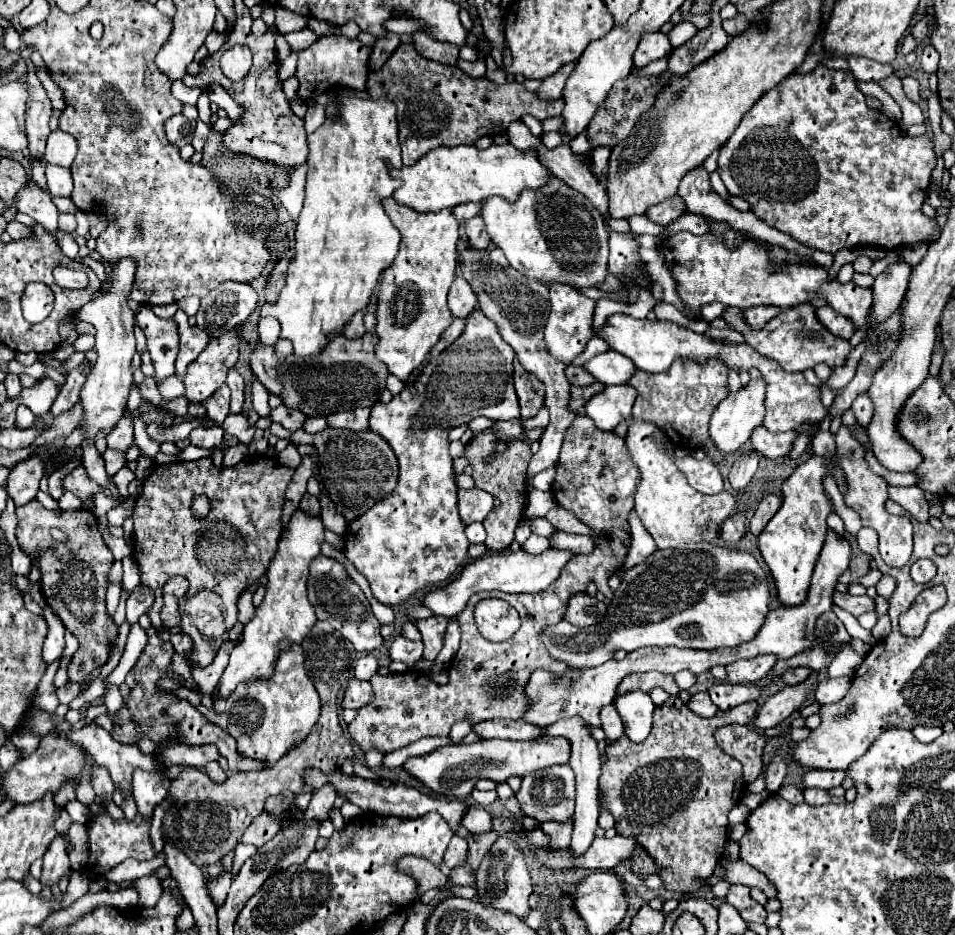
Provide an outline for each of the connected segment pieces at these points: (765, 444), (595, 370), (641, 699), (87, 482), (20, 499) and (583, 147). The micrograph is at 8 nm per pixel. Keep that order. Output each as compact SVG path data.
M757 427L755 433L751 435L751 447L769 457L769 459L777 459L777 457L785 457L789 453L789 449L793 447L793 437L797 435L797 431L787 431L787 433L771 433L765 427Z
M607 351L593 357L585 365L585 369L605 385L625 385L629 383L629 377L633 377L637 371L633 361L629 361L625 355L617 351Z
M631 691L625 693L625 697L617 697L615 699L615 707L623 719L623 727L625 727L625 735L635 741L641 743L645 741L645 737L651 733L651 725L653 725L653 701L647 693L641 691Z
M83 467L73 469L73 471L65 477L63 487L65 487L67 491L71 491L73 495L77 495L77 497L83 501L83 507L85 507L85 509L89 509L89 511L95 509L95 505L93 505L93 493L101 491L101 487L99 487L93 479L89 479L89 475L87 475L87 471L85 471Z
M31 455L13 467L7 479L7 493L13 497L15 505L25 505L35 499L41 477L43 477L41 455Z
M581 133L577 139L569 139L567 143L569 143L569 147L571 147L573 151L577 151L577 153L589 153L589 151L591 151L591 145L589 145L589 141L585 139L585 133Z

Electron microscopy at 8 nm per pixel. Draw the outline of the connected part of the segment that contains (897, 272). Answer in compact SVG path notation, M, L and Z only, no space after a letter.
M899 259L897 263L891 263L873 283L873 321L867 329L867 337L873 331L873 325L877 321L885 321L901 303L905 297L905 289L909 287L909 271L913 267Z

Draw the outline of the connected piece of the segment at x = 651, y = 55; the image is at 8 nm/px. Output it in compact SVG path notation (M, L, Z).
M657 31L657 33L647 33L645 37L641 37L641 43L637 45L637 51L633 53L633 63L641 69L645 67L649 61L661 59L663 55L667 55L673 47L669 45L669 39L665 33Z

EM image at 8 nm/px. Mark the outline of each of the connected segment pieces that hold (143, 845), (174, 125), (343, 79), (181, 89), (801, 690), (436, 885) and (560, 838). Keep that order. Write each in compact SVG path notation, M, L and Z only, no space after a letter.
M95 815L87 823L89 831L89 859L87 859L87 871L93 877L99 877L105 873L105 869L113 869L113 865L119 865L121 861L133 857L133 859L151 859L155 857L155 851L149 841L149 821L145 821L141 815L135 817L133 823L125 821L113 821L109 815Z
M173 115L165 121L165 135L167 135L169 143L179 149L183 145L191 143L193 131L195 131L195 123L189 121L185 115Z
M341 35L319 37L319 41L315 41L311 47L299 51L297 57L299 61L297 61L295 77L299 79L301 99L311 99L337 85L365 91L367 73L369 73L369 47L365 47L359 39L347 39Z
M175 81L173 83L173 95L179 101L185 101L187 105L195 105L197 97L201 95L201 91L203 89L199 89L199 87L187 87L187 85L183 85L183 81Z
M811 675L805 683L799 683L795 687L785 687L783 691L769 697L761 705L761 711L757 711L751 725L755 729L765 731L765 729L773 729L779 723L783 723L793 711L797 711L801 707L801 703L807 699L809 691L813 689L815 681L817 681L817 675Z
M407 855L407 857L401 857L399 859L399 867L405 869L407 873L411 873L417 883L419 883L419 893L425 893L429 889L441 889L447 885L447 879L441 871L437 871L427 859L421 859L421 857L413 857L413 855Z
M573 819L569 821L545 821L541 825L541 829L551 835L551 847L559 847L559 849L565 849L569 847L569 837L573 833Z

